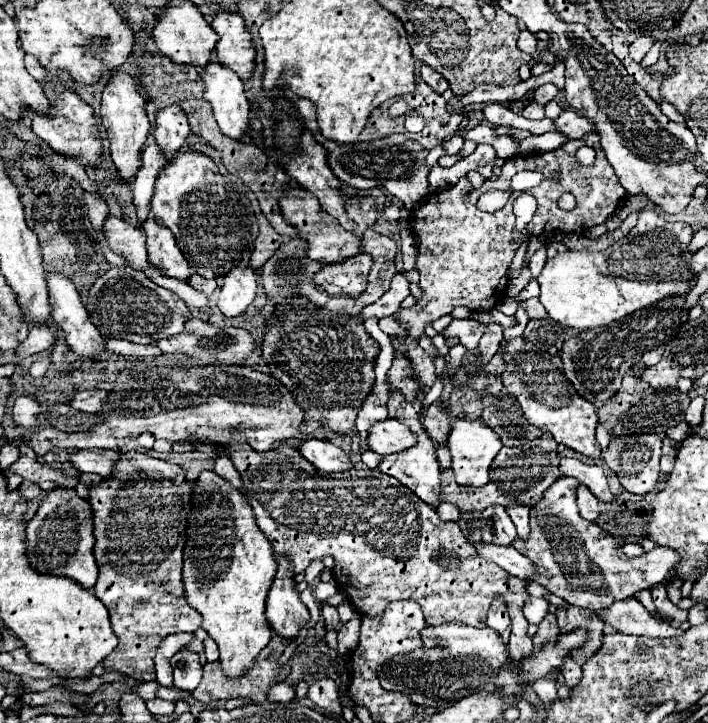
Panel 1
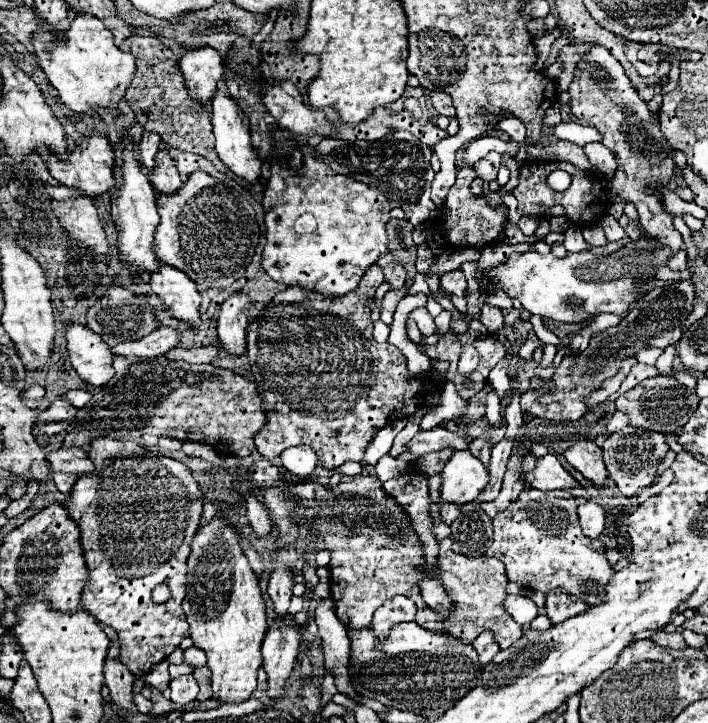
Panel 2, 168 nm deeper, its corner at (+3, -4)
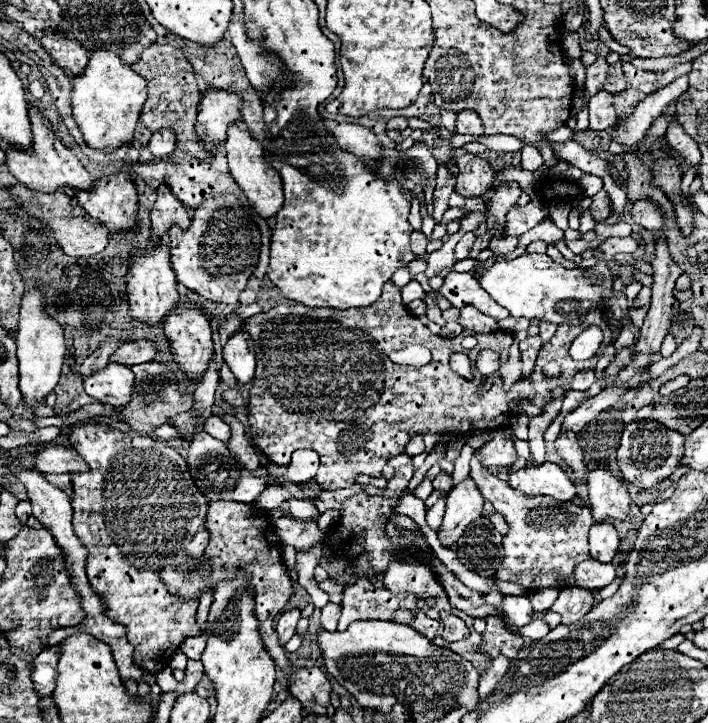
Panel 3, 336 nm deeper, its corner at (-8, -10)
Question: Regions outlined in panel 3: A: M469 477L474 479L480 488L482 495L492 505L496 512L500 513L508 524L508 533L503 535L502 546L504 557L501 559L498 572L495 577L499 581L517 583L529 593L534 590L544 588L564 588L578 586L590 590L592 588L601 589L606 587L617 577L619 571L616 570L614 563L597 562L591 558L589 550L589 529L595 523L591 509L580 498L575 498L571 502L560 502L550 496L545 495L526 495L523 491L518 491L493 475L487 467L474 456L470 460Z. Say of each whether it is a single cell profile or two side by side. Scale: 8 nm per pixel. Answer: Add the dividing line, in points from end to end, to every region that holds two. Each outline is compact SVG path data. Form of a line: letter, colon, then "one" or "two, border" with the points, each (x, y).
A: two, border (590, 558), (585, 558), (575, 568), (574, 578), (576, 585)

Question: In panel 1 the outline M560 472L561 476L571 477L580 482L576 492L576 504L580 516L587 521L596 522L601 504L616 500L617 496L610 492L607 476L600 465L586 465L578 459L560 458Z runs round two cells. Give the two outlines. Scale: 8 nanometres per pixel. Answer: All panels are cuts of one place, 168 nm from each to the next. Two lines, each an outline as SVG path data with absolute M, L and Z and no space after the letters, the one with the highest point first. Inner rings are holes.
M560 458L560 472L561 476L577 479L581 485L586 485L601 504L616 500L617 496L610 492L607 476L600 465L586 465L578 459Z
M581 484L577 487L576 497L576 504L580 516L587 519L587 521L596 522L596 518L599 517L601 510L600 500L597 500L591 489L588 489L586 485Z

